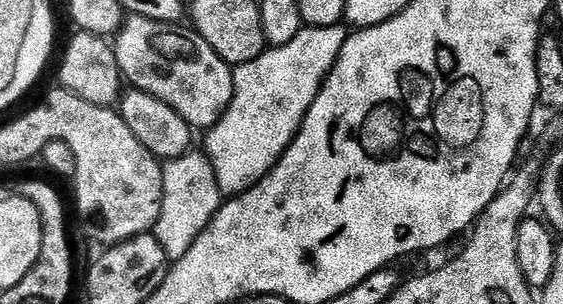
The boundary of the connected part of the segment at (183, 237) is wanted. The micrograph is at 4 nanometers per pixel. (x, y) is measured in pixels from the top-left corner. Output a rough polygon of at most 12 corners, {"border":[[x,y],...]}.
{"border":[[202,152],[163,165],[152,231],[167,259],[196,244],[222,207]]}

